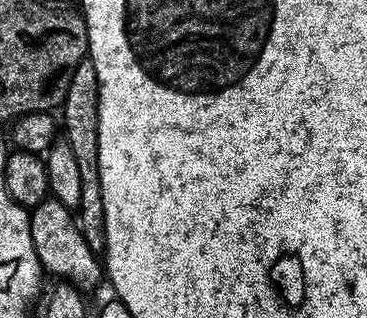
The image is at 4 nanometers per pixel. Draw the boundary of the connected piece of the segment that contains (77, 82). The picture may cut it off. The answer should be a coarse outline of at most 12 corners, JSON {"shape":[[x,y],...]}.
{"shape":[[71,72],[59,107],[63,141],[79,163],[79,221],[87,248],[105,252],[99,180],[99,76]]}

